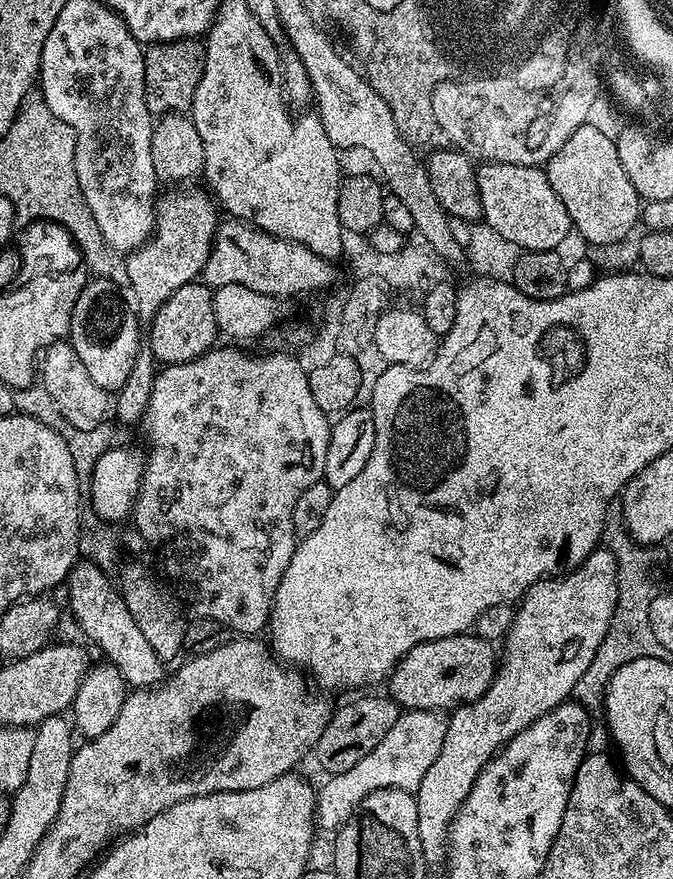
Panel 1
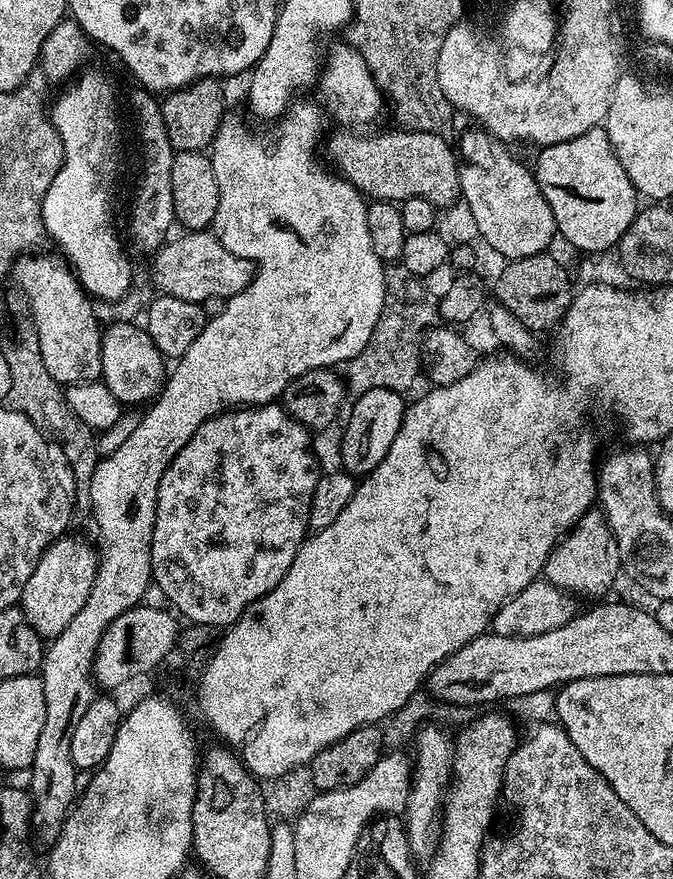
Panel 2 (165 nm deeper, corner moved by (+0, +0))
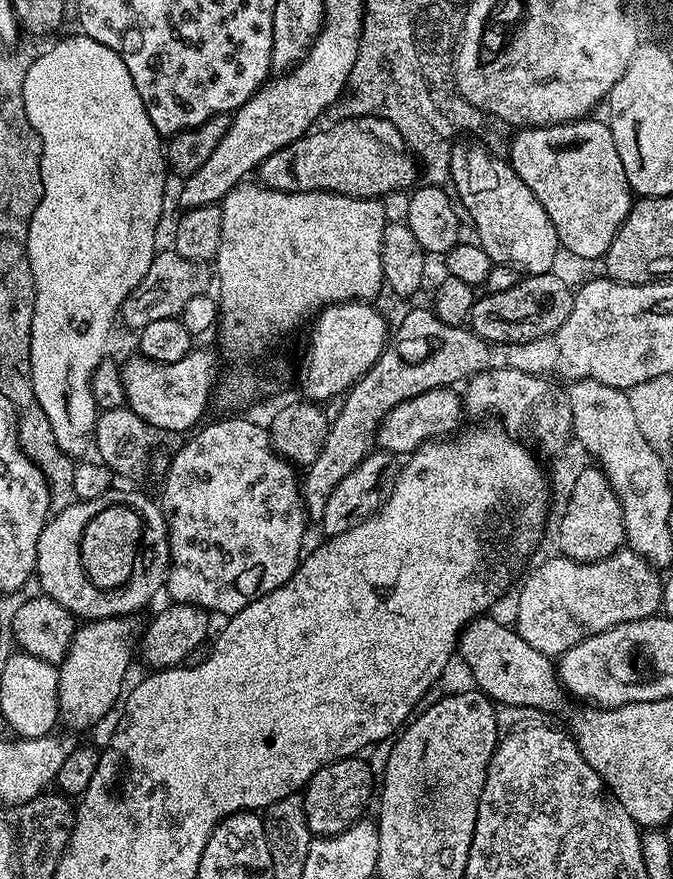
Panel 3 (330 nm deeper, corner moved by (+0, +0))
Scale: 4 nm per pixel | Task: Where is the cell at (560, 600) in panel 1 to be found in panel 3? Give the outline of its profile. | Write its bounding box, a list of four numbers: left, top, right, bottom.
[559,466,625,564]

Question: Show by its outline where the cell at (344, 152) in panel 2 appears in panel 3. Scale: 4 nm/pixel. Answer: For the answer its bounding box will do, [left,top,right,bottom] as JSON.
[259,115,418,200]

